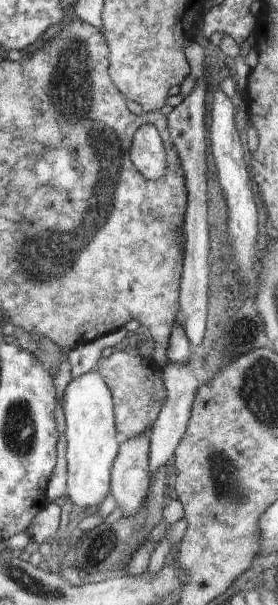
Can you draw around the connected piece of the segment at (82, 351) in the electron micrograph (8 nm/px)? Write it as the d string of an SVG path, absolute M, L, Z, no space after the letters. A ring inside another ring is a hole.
M120 328L120 332L108 332L108 336L104 336L104 340L90 341L72 349L67 360L71 365L71 381L97 369L100 358L113 347L125 343L127 333L126 328Z

